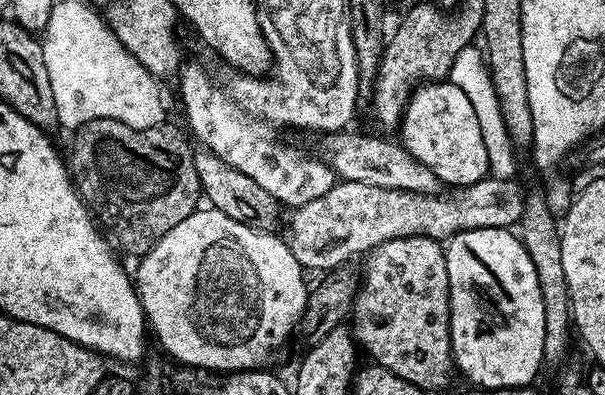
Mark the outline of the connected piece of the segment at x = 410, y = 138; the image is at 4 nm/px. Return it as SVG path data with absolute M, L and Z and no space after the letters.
M429 81L416 88L401 114L400 131L399 142L408 149L411 157L431 169L442 184L449 186L450 183L450 188L470 187L489 175L487 145L483 141L483 129L479 129L479 117L475 117L475 109L471 109L471 101L467 101L463 89L451 81Z

